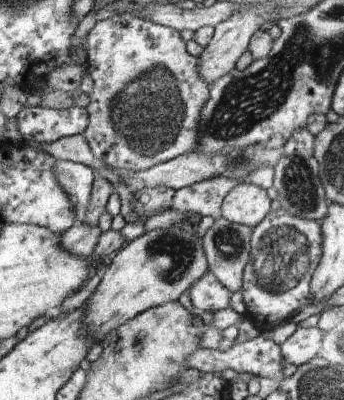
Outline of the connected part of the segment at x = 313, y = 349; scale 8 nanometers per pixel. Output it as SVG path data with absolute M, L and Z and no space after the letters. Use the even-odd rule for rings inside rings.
M297 327L295 332L281 345L286 363L297 368L311 362L320 353L322 330L315 327Z

